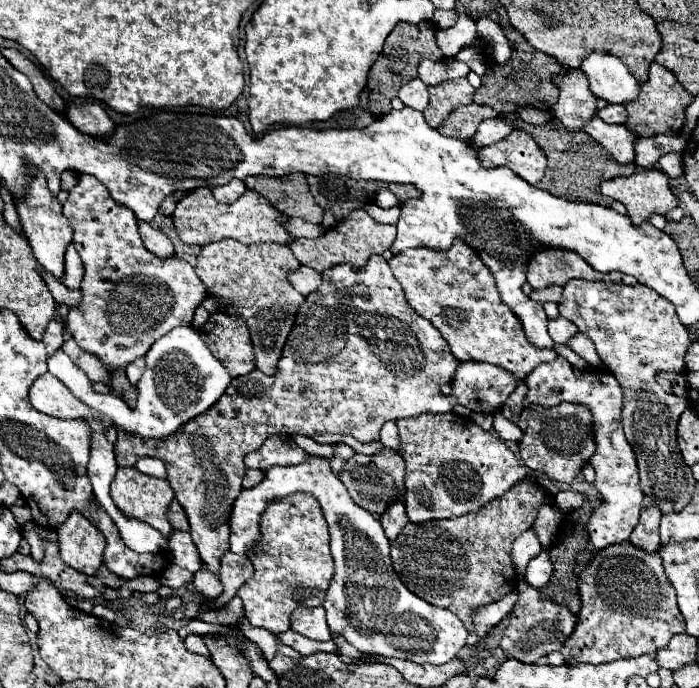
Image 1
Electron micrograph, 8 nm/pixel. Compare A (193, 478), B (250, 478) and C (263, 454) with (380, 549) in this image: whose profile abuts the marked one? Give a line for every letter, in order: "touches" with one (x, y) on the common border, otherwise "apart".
A: touches (229, 517)
B: touches (256, 484)
C: touches (287, 465)

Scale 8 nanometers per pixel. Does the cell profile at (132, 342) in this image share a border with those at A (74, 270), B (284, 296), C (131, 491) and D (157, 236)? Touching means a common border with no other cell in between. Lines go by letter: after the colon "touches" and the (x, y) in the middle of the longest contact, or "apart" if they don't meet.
A: touches (81, 262)
B: touches (201, 280)
C: apart
D: touches (147, 248)

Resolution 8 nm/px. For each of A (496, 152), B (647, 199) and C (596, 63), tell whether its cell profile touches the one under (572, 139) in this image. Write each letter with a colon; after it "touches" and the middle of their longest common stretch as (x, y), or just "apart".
A: touches (539, 148)
B: touches (613, 178)
C: apart

